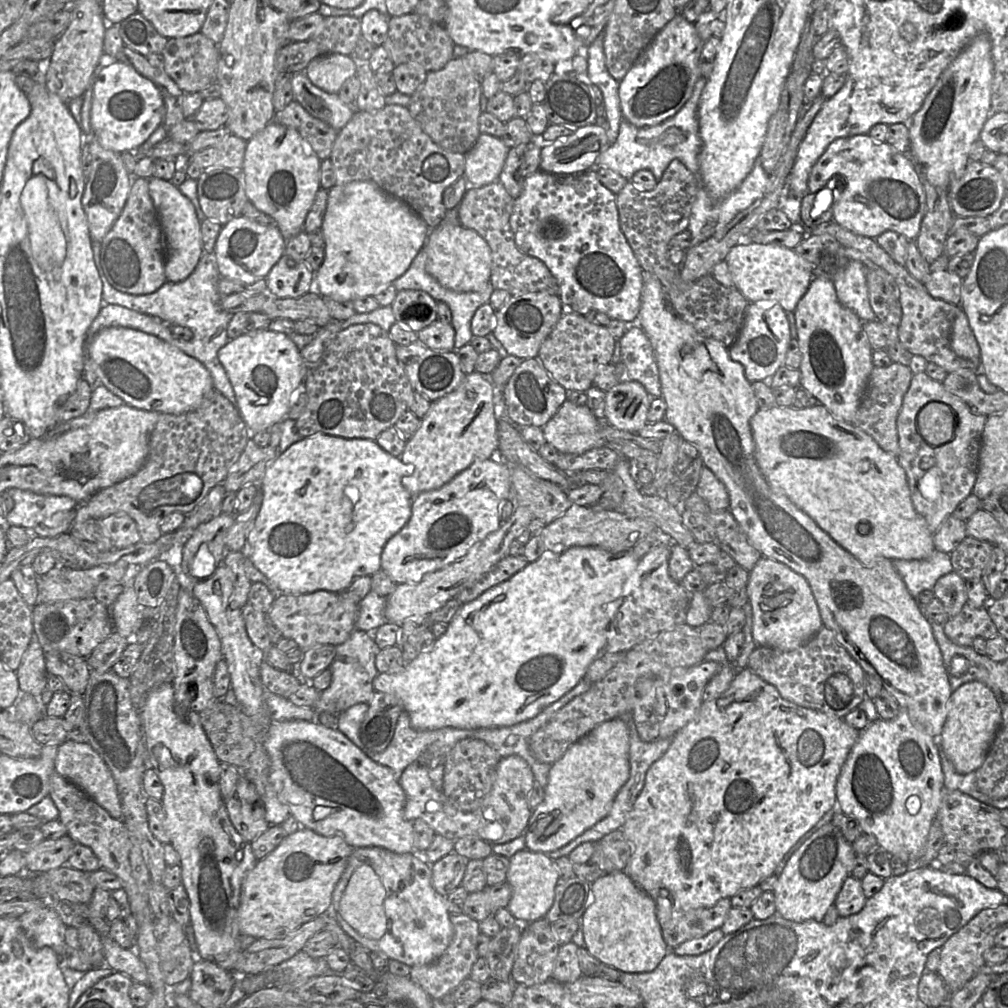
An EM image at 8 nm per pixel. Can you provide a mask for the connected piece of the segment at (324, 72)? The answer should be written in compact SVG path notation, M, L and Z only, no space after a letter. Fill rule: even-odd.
M323 54L308 64L305 74L316 87L338 94L342 85L356 76L357 65L358 61L351 55Z

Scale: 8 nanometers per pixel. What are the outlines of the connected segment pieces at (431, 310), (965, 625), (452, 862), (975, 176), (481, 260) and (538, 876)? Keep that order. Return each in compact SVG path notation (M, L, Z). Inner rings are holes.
M422 290L397 291L391 308L396 322L416 333L438 319L437 301Z
M966 604L956 616L949 618L943 630L954 644L968 647L972 647L977 637L987 640L998 635L986 608L973 608Z
M452 852L431 865L432 885L435 890L447 897L461 886L468 859Z
M969 161L963 175L948 189L955 217L987 217L1000 207L1006 196L998 170L981 161Z
M443 222L430 229L424 249L426 271L442 286L456 292L485 289L491 277L491 252L487 242L474 230Z
M524 849L515 853L509 861L506 882L511 886L512 897L507 909L520 924L529 924L544 918L553 904L555 887L560 881L554 860L549 857L548 853Z

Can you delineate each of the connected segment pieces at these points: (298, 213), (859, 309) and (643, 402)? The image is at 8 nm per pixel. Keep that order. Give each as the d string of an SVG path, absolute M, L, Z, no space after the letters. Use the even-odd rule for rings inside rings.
M271 121L263 130L247 141L242 171L245 192L249 202L271 216L285 241L303 231L306 215L311 208L320 185L321 159L307 146L298 131Z
M850 260L842 273L835 276L834 285L842 306L852 310L863 322L870 322L877 317L870 306L866 270L864 264Z
M621 380L606 392L605 420L619 429L638 433L647 422L652 399L644 386L632 380Z

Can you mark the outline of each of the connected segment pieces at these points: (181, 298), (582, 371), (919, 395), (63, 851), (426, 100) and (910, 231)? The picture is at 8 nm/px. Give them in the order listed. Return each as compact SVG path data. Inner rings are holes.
M204 253L195 270L182 282L166 282L151 294L133 295L118 291L109 283L104 271L98 270L98 273L103 285L102 299L105 304L87 331L82 371L82 379L92 389L101 384L89 353L93 338L104 328L125 327L155 335L200 361L210 372L214 388L236 406L233 387L218 359L218 351L230 340L227 336L227 327L233 315L223 310L220 305L222 296L218 290L218 283L221 276L213 253ZM172 325L189 328L193 333L193 338L190 341L175 338L171 332Z
M576 312L563 313L543 341L537 359L566 391L586 392L593 386L598 368L610 363L614 347L615 339L605 326L593 324Z
M925 372L913 375L897 418L899 436L897 458L906 473L912 503L916 511L926 519L933 534L944 520L952 515L957 506L973 493L987 417L989 416L974 411L961 398L946 390L943 383L933 380ZM929 402L943 402L950 406L956 415L953 439L940 446L928 444L918 431L918 414Z
M68 836L59 839L44 839L24 853L25 868L31 872L47 872L67 864L75 842Z
M453 57L442 69L427 73L423 84L411 95L407 108L435 144L453 153L466 154L481 134L481 95L481 82L466 61L463 57Z
M860 134L852 137L838 138L829 144L811 169L808 179L809 193L817 193L827 188L828 182L835 178L837 186L832 190L833 222L860 236L877 238L885 231L894 231L915 241L921 222L926 213L926 195L923 188L919 166L906 153L898 152L887 142L877 143L869 134Z

